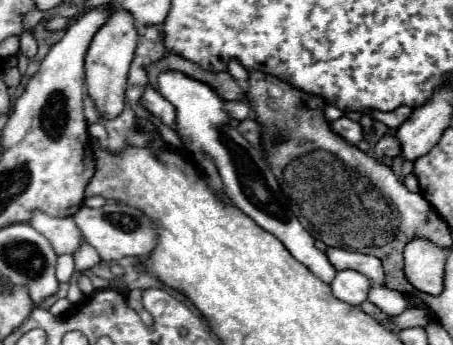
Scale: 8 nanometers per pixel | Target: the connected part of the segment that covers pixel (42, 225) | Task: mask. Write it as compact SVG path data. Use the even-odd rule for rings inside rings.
M33 210L29 224L53 244L57 254L75 252L79 248L81 232L77 224L73 224L71 216L61 218L61 216L49 216L41 210Z

